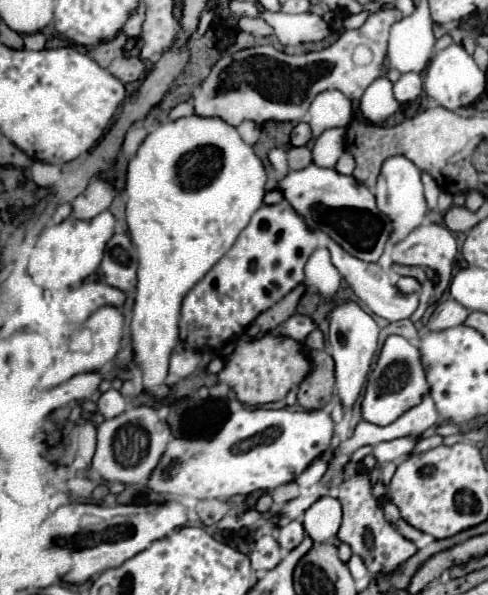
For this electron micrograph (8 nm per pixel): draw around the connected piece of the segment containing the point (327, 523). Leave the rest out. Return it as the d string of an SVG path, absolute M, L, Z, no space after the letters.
M321 496L307 508L303 526L315 542L327 542L335 538L341 526L341 502L333 496Z

